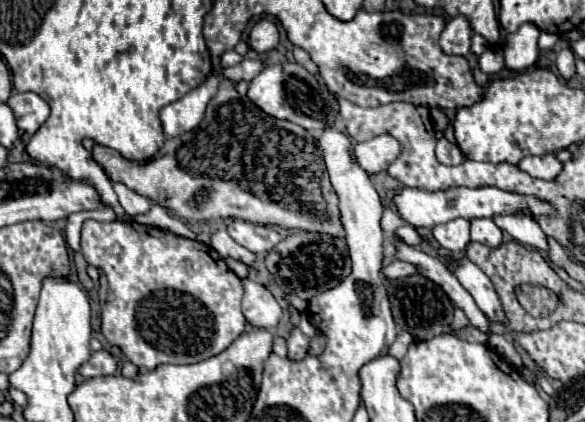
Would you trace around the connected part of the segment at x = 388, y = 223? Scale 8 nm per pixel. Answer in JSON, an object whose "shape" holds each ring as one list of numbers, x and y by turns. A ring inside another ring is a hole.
{"shape":[[384,209,384,215,382,215,382,229,384,233,394,233,404,221,392,211,392,209]]}

